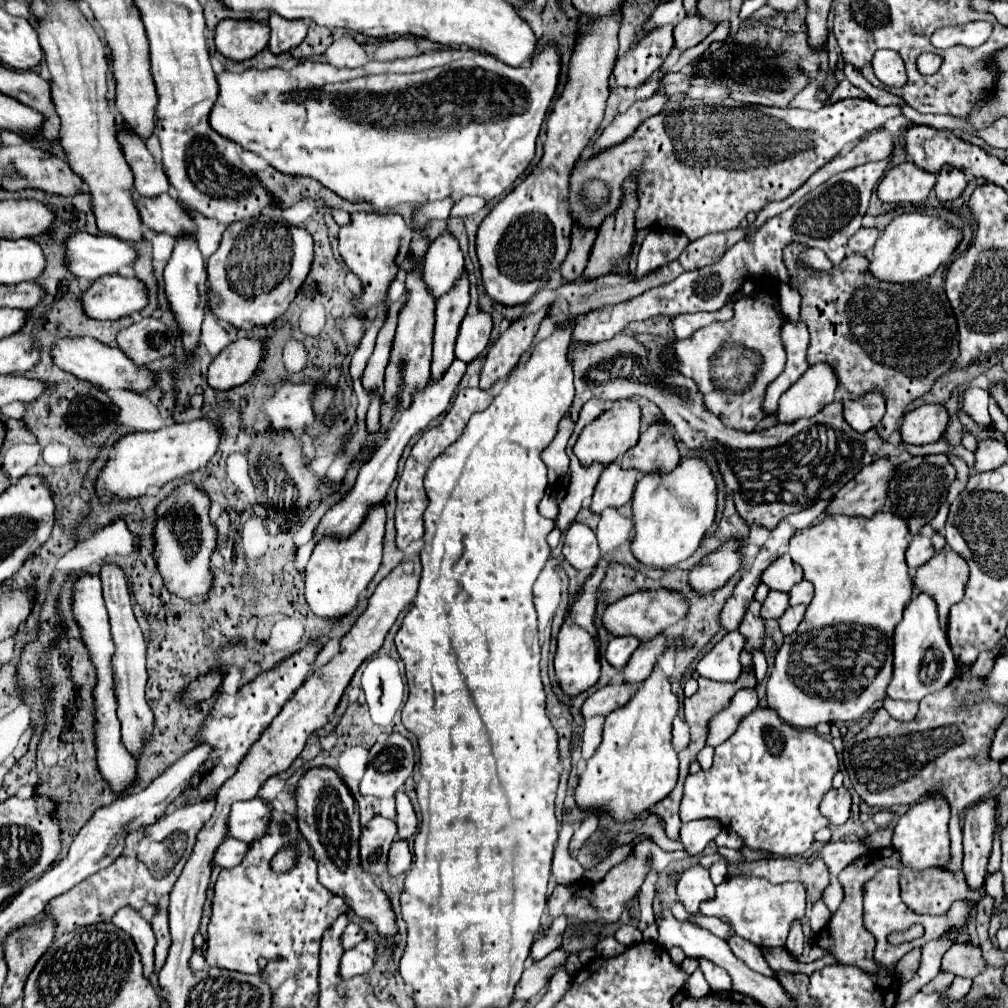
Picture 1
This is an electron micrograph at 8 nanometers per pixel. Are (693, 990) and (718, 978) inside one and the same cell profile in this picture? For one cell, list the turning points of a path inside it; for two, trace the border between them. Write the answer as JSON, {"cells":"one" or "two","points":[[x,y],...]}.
{"cells":"two","points":[[699,970],[700,973],[704,975],[706,983],[709,984],[709,986],[711,987],[712,993]]}

